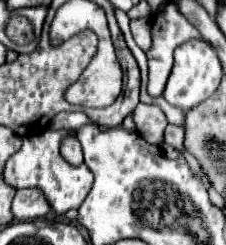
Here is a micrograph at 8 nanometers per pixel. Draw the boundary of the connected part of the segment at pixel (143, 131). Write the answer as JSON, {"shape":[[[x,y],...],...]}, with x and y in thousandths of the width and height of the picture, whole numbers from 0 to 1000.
{"shape":[[[611,424],[584,457],[584,490],[602,506],[602,531],[619,555],[637,555],[664,588],[717,588],[726,580],[726,522],[743,506],[726,457],[681,424]]]}

